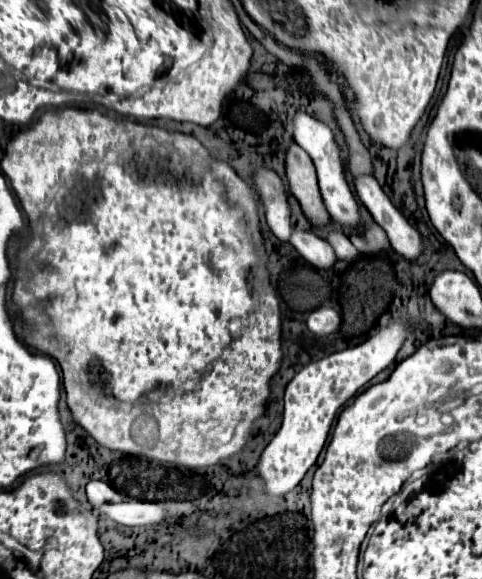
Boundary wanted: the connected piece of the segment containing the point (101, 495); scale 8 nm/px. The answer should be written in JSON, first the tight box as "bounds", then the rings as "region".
{"bounds":[86,480,120,506],"region":[[[92,480],[86,486],[86,494],[88,494],[88,502],[92,506],[100,506],[104,502],[120,502],[120,494],[116,490],[112,490],[106,482],[100,480]]]}

